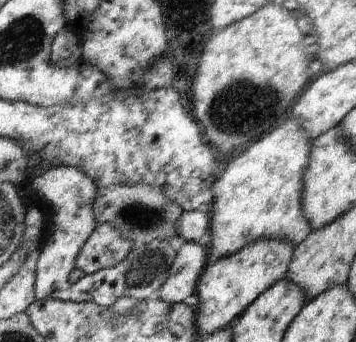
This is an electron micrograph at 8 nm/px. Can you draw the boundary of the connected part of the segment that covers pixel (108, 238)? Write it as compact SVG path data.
M109 221L93 224L86 242L76 257L76 267L86 274L113 267L122 262L134 243L122 238L122 233Z

